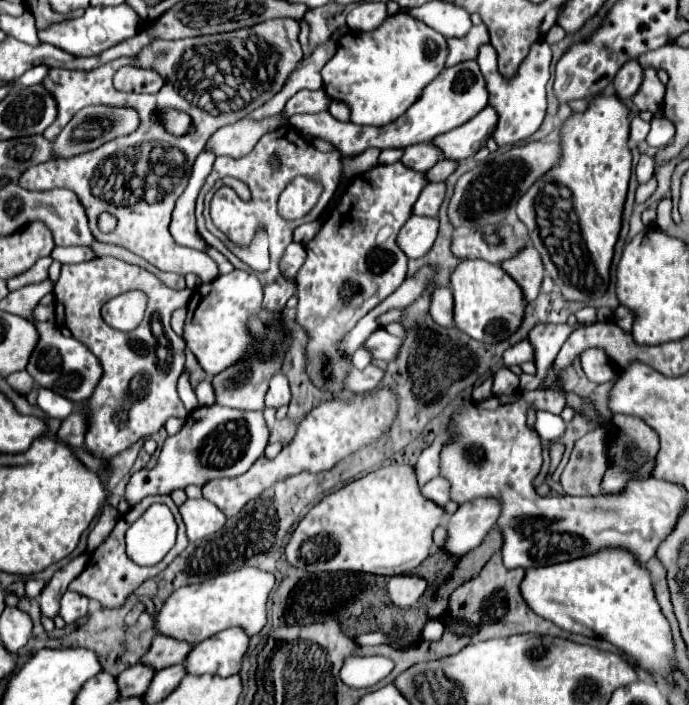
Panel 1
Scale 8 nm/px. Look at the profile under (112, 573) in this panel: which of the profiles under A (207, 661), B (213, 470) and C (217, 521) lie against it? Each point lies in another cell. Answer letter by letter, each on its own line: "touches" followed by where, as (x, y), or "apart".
A: apart
B: touches (149, 494)
C: touches (185, 529)

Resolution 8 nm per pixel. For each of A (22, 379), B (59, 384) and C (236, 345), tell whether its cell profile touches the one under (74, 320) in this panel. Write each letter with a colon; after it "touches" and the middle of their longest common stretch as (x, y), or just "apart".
A: apart
B: touches (96, 357)
C: touches (190, 299)

